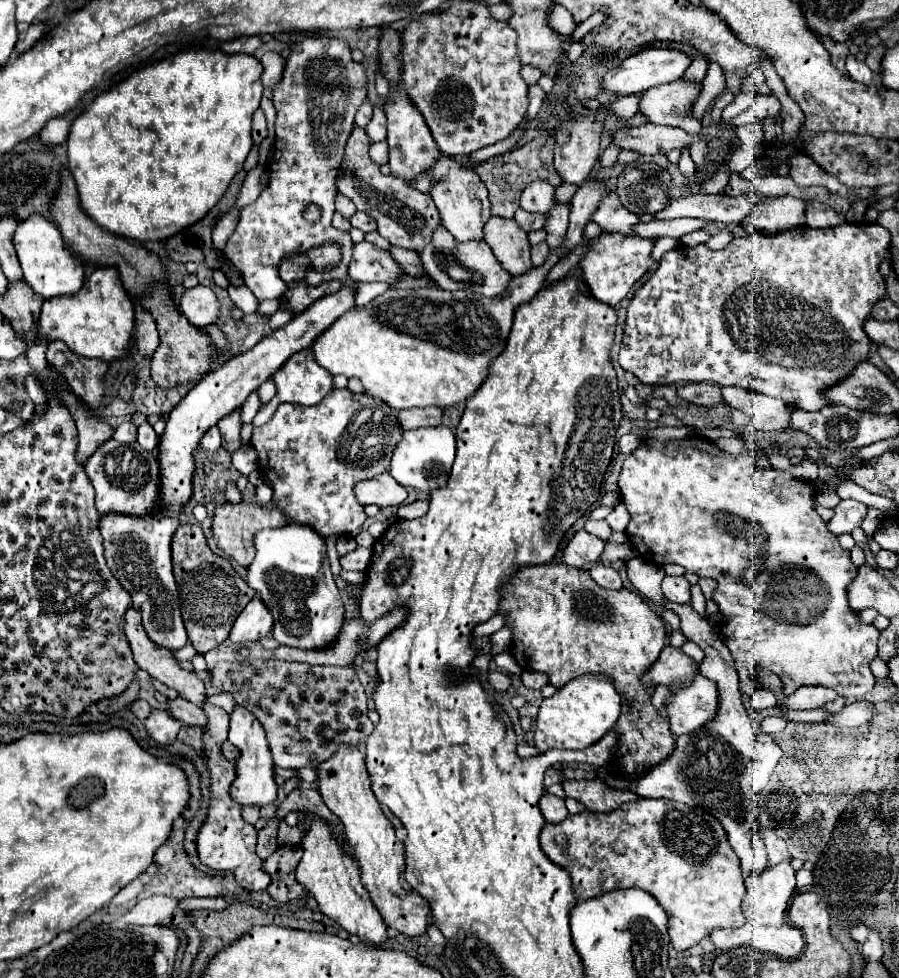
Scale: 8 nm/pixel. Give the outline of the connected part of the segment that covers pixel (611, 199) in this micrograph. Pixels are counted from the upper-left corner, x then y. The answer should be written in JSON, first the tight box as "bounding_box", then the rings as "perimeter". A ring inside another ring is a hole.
{"bounding_box":[592,190,640,236],"perimeter":[[[614,190],[602,200],[600,208],[596,210],[596,216],[592,218],[596,224],[602,226],[604,232],[618,232],[624,236],[634,236],[634,226],[640,222],[640,218],[632,212],[628,212],[620,200],[616,200]]]}

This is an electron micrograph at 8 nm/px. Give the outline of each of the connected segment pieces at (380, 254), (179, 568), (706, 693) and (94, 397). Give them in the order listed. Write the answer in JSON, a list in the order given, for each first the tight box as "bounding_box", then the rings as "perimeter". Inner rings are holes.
[{"bounding_box":[350,242,404,284],"perimeter":[[[370,242],[354,244],[354,256],[350,266],[350,278],[358,282],[388,282],[396,284],[404,276],[402,266],[390,256],[390,252],[380,250]]]},{"bounding_box":[172,524,256,654],"perimeter":[[[182,524],[176,530],[172,540],[172,560],[188,640],[198,654],[206,654],[228,638],[234,620],[256,596],[256,590],[236,574],[228,558],[222,558],[210,550],[206,536],[198,524]]]},{"bounding_box":[668,676,718,736],"perimeter":[[[696,676],[682,692],[674,692],[668,704],[670,730],[674,736],[690,734],[712,722],[718,714],[718,688],[712,680]]]},{"bounding_box":[46,342,108,406],"perimeter":[[[50,342],[46,350],[46,360],[68,380],[70,388],[90,406],[102,406],[104,386],[102,376],[108,370],[108,362],[96,358],[84,358],[74,352],[64,342]]]}]

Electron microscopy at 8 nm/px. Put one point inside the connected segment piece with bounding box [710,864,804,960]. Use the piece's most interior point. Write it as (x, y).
(766, 895)

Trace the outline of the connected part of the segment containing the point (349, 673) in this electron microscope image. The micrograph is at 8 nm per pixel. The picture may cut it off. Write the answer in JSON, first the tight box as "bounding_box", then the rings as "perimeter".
{"bounding_box":[212,660,374,768],"perimeter":[[[244,660],[244,662],[218,662],[212,674],[212,684],[218,690],[230,690],[236,704],[252,710],[266,730],[266,738],[280,768],[306,768],[326,762],[340,746],[360,748],[372,734],[374,724],[368,718],[366,692],[352,666],[312,666],[304,662],[278,662],[278,660]]]}

